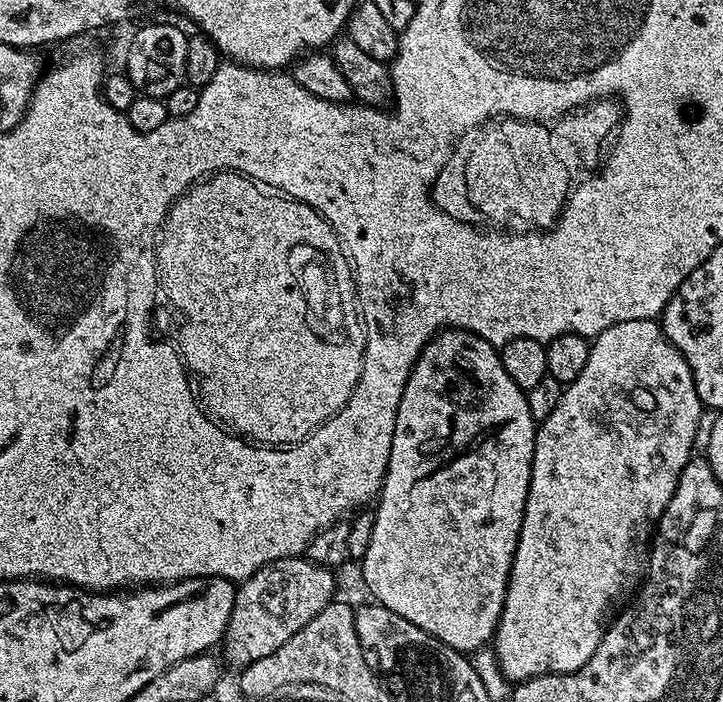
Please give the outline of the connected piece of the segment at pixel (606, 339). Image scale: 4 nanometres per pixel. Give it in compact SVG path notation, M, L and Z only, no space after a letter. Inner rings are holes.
M617 319L614 326L604 327L591 341L582 374L578 374L578 378L574 378L574 382L565 387L558 406L554 406L554 414L550 414L550 418L539 421L536 429L532 477L528 487L524 521L514 554L512 573L508 579L502 614L494 637L496 658L500 663L500 669L504 671L509 681L519 682L535 676L547 676L549 672L573 672L586 666L586 662L590 662L594 650L598 650L598 642L602 642L605 632L608 631L608 625L633 599L634 593L639 589L646 575L645 565L650 555L650 537L656 525L660 523L662 514L678 486L678 478L682 470L693 455L694 430L698 430L701 411L702 405L696 393L690 366L686 358L682 358L679 350L665 338L663 327L655 319Z

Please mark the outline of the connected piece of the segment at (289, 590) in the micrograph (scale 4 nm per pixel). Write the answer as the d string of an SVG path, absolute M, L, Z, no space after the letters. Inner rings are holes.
M304 556L272 560L250 578L239 583L234 609L222 641L223 659L243 670L260 658L276 653L300 632L315 614L333 601L335 573Z

